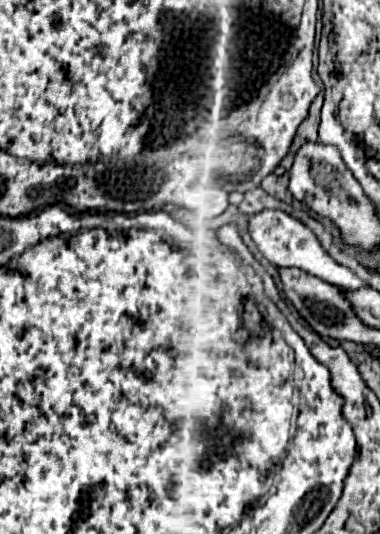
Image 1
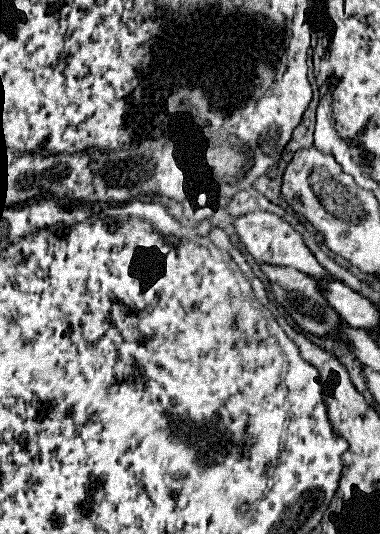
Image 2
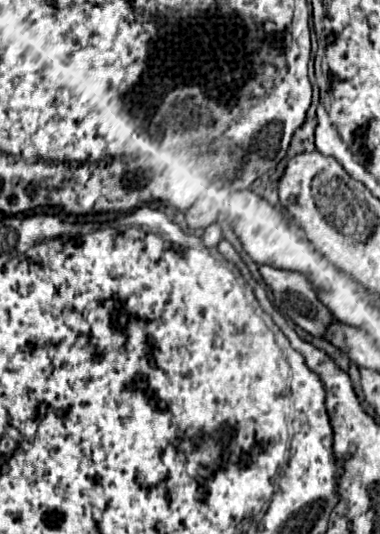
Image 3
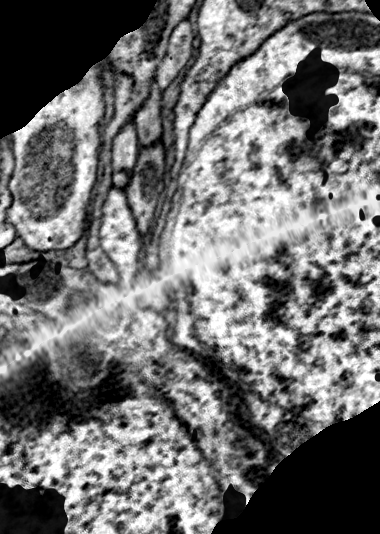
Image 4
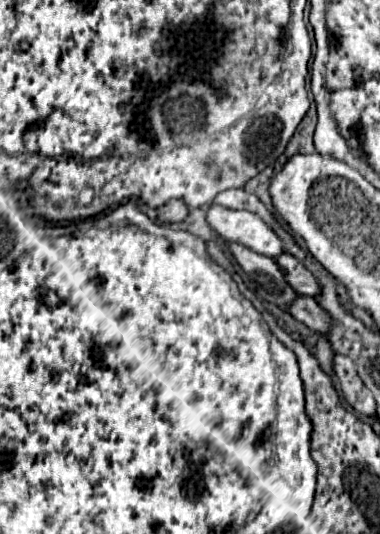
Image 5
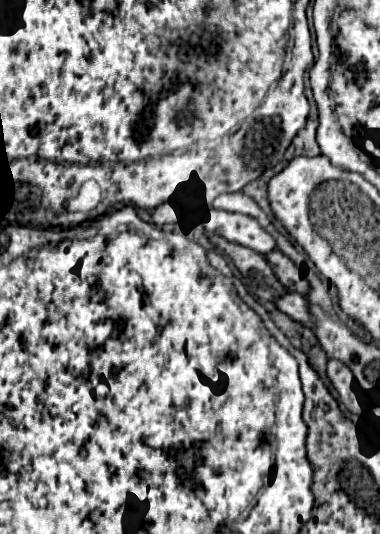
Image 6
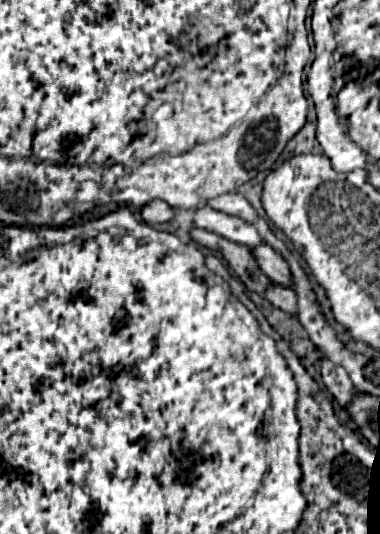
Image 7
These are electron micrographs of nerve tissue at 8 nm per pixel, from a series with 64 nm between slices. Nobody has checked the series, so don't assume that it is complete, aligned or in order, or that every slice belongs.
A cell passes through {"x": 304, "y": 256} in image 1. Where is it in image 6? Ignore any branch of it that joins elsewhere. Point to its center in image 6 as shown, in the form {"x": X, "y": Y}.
{"x": 238, "y": 229}

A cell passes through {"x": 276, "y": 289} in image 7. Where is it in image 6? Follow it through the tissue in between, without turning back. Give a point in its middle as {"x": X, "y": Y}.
{"x": 292, "y": 304}

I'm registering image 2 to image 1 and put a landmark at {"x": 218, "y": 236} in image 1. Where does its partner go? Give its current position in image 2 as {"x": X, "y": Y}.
{"x": 214, "y": 238}

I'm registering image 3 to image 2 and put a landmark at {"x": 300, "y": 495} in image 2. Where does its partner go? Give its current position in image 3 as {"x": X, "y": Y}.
{"x": 309, "y": 502}

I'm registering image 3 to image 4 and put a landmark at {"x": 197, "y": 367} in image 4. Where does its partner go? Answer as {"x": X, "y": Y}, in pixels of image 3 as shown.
{"x": 112, "y": 209}

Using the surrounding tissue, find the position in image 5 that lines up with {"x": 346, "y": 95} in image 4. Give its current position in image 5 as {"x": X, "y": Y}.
{"x": 233, "y": 504}

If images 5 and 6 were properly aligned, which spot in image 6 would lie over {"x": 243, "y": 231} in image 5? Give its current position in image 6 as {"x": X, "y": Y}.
{"x": 246, "y": 234}

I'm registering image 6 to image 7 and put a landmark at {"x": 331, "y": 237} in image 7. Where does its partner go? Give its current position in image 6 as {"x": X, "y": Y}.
{"x": 331, "y": 237}

